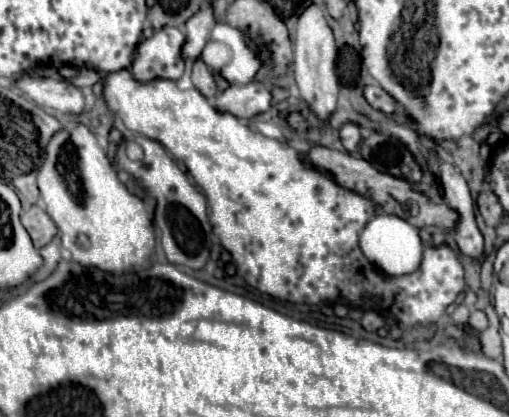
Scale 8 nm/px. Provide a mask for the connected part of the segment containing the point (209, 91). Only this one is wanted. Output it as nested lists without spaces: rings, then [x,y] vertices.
[[[196,60],[192,64],[192,82],[196,86],[196,90],[206,96],[206,98],[212,98],[216,96],[216,82],[212,78],[212,72],[208,70],[208,66],[202,62],[202,60]]]

